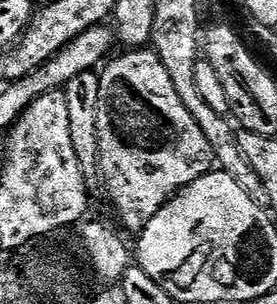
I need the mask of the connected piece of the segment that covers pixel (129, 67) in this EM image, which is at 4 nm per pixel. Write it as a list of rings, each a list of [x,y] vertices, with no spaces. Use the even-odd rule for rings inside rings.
[[[130,50],[124,55],[109,59],[100,72],[102,91],[98,94],[98,172],[104,175],[108,196],[120,215],[119,223],[129,233],[139,234],[144,231],[150,218],[154,218],[160,207],[167,204],[177,192],[213,171],[214,157],[202,126],[198,126],[194,114],[190,114],[178,96],[174,78],[170,78],[170,70],[166,70],[160,55],[154,50]]]

